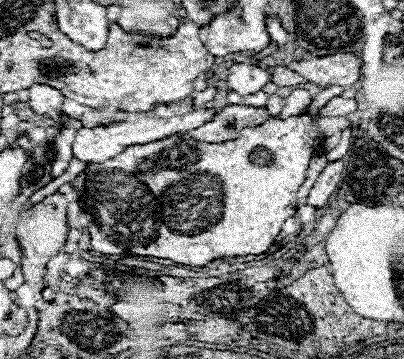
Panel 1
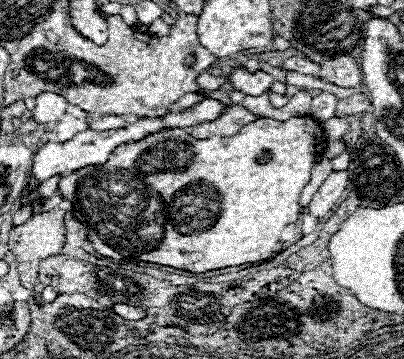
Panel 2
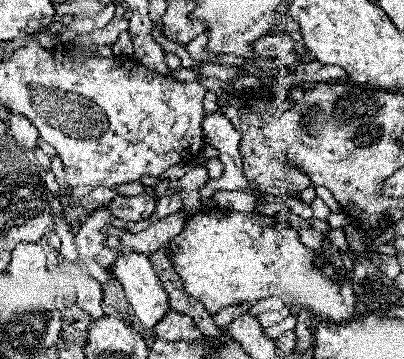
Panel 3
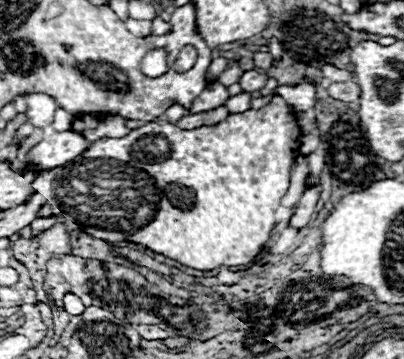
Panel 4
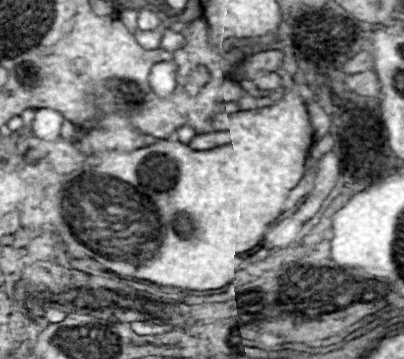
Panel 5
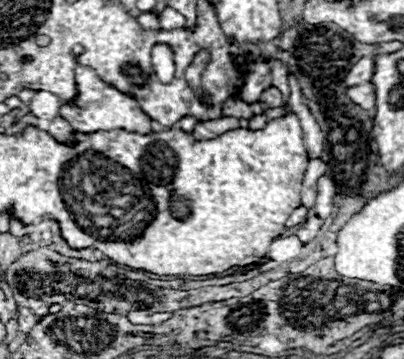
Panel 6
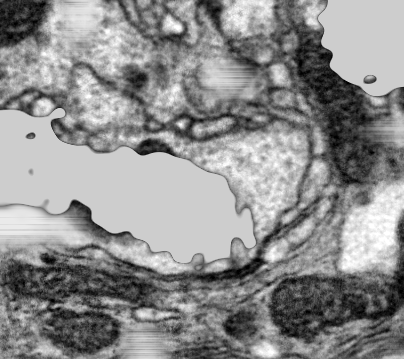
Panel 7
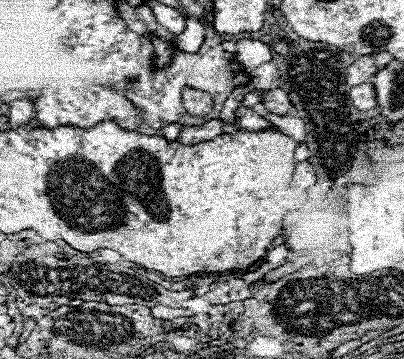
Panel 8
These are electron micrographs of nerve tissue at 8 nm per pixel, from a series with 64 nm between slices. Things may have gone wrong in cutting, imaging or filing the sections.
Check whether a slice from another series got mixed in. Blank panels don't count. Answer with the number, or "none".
3

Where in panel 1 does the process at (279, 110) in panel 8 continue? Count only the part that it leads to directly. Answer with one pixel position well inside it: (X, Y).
(245, 79)

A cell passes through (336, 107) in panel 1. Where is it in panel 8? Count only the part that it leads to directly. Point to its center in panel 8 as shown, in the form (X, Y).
(364, 98)

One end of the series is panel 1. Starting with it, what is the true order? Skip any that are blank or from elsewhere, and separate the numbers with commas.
1, 2, 4, 5, 6, 7, 8

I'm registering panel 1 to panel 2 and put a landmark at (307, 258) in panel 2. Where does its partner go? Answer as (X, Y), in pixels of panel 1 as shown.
(306, 255)

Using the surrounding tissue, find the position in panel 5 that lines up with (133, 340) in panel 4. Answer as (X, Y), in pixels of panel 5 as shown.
(124, 337)

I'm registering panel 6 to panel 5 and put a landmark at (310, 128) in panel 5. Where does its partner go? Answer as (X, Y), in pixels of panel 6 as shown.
(306, 145)

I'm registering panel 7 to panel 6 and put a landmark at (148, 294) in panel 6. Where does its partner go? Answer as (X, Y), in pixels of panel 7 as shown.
(151, 292)

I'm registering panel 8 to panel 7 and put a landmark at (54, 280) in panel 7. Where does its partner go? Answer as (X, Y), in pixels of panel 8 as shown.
(69, 278)

